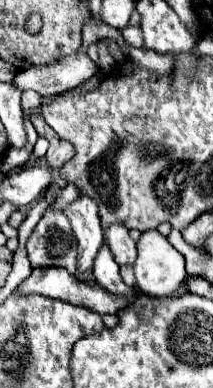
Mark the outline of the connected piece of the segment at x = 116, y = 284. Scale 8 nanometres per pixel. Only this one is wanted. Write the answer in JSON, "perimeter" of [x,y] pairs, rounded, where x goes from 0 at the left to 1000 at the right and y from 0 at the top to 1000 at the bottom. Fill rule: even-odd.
{"perimeter":[[[484,629],[455,665],[446,665],[446,691],[437,691],[446,722],[474,742],[493,742],[502,753],[521,753],[531,763],[568,763],[596,778],[624,778],[624,768],[643,763],[643,753],[596,737],[568,711],[559,711],[559,686],[549,675],[531,675],[531,655],[512,649],[512,639]]]}

